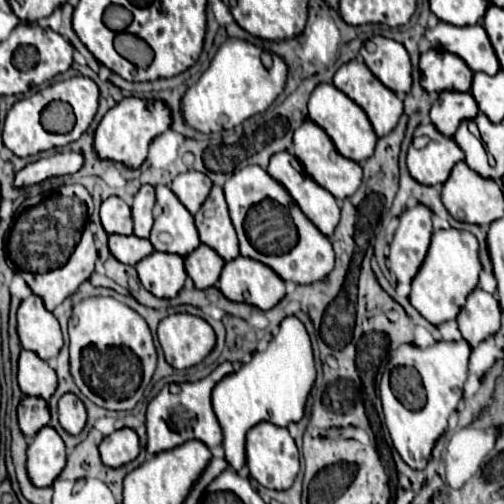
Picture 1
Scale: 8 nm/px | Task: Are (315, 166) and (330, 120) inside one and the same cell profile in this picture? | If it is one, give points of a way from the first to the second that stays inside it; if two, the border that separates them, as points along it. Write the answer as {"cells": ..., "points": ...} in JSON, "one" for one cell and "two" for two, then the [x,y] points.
{"cells":"two","points":[[309,118],[326,131],[334,142],[336,149],[344,157],[359,162]]}

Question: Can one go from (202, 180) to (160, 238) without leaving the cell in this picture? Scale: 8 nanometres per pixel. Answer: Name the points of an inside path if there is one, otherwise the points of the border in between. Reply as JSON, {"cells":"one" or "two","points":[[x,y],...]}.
{"cells":"two","points":[[169,186],[176,194],[176,197],[182,202],[182,205],[194,216]]}

